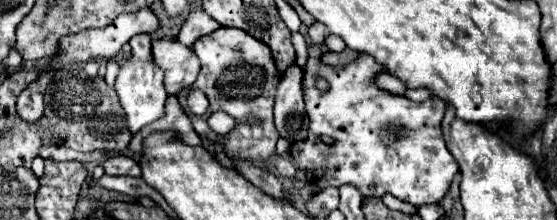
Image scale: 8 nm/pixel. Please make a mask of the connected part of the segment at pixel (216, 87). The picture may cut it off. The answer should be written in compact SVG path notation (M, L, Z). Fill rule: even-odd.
M217 28L215 32L201 36L193 44L195 54L201 60L201 72L191 88L199 88L209 98L209 110L203 116L191 114L185 102L185 94L177 94L183 110L193 122L193 128L199 136L207 136L211 142L221 142L225 146L225 152L229 156L245 158L245 160L267 160L275 154L275 142L279 138L279 132L273 124L273 102L275 102L275 90L281 80L281 74L273 62L271 48L263 44L261 40L249 36L247 32L241 32L239 28ZM223 110L235 118L235 128L219 136L207 126L207 118Z

